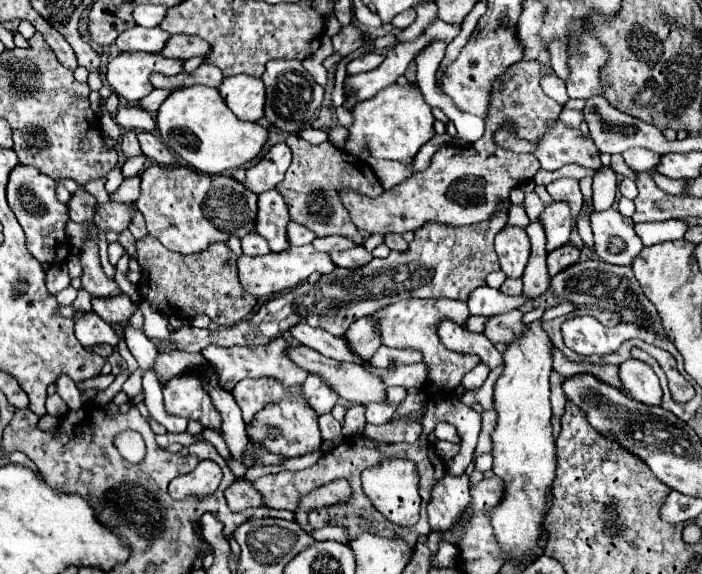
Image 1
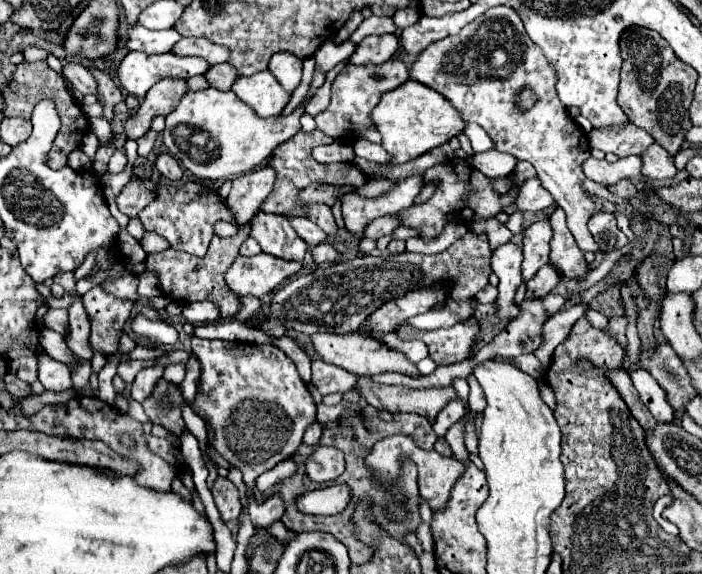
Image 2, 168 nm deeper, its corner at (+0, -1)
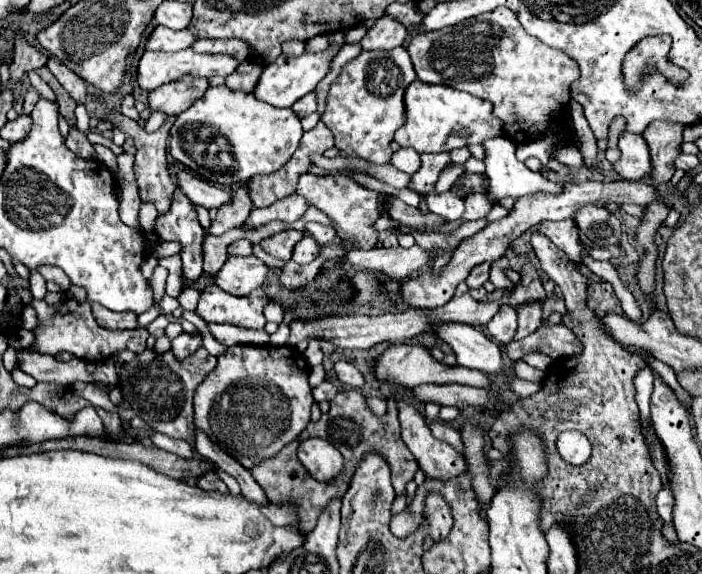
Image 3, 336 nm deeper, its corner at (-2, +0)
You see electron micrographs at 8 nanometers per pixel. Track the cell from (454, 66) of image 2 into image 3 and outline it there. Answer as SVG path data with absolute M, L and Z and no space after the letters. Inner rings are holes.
M501 7L491 13L481 13L477 17L471 17L467 21L459 21L453 27L443 27L437 31L421 31L413 35L411 43L407 45L407 51L411 55L419 81L449 85L453 89L471 93L475 97L489 99L493 103L493 115L505 121L505 135L511 141L527 143L527 141L543 139L549 133L555 133L559 135L559 141L551 145L549 153L553 153L557 145L565 143L567 131L571 131L565 119L565 107L571 99L569 85L579 77L579 65L567 53L549 49L545 43L525 33L513 11Z

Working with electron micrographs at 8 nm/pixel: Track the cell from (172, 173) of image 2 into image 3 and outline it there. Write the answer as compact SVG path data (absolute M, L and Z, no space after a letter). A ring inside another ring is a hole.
M179 171L177 173L177 183L183 187L183 193L195 203L205 209L221 209L231 201L231 193L225 189L219 189L205 179L189 173L189 171Z

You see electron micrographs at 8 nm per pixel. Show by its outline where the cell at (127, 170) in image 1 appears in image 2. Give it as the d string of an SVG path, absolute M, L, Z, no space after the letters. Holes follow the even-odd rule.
M147 132L143 138L137 140L137 144L139 144L139 158L147 158L149 156L149 152L153 148L153 142L155 142L155 136L157 136L157 132Z

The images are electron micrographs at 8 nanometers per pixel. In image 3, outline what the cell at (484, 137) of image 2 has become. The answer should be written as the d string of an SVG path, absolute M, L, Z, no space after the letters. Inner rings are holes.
M495 137L493 141L485 141L485 165L487 165L487 177L489 177L489 193L487 199L491 203L499 203L505 197L513 197L519 199L523 195L529 193L537 193L537 191L549 191L549 193L561 193L563 189L559 185L553 185L549 179L541 177L541 173L533 173L531 169L527 169L517 157L515 157L515 145L507 139L507 137Z

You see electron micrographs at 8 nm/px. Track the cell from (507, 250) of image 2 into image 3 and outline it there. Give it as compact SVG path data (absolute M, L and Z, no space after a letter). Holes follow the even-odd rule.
M509 307L501 309L501 313L497 313L497 317L493 317L487 323L487 331L499 345L507 345L513 339L515 329L517 329L517 311Z

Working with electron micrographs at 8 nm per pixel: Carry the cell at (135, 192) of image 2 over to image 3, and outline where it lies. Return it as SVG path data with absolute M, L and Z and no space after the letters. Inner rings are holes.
M109 113L103 117L105 123L109 123L111 127L121 127L125 135L131 135L133 141L135 141L135 147L137 147L137 153L135 153L135 175L137 175L137 185L139 185L139 195L143 201L151 201L155 203L157 207L157 213L163 215L169 205L171 205L171 199L173 199L173 191L177 187L177 183L173 181L173 177L169 175L169 167L167 167L167 157L165 157L165 149L167 149L167 137L169 137L169 131L173 127L177 117L167 117L165 119L165 125L161 125L155 133L145 133L137 121L133 119L125 119L121 113Z

